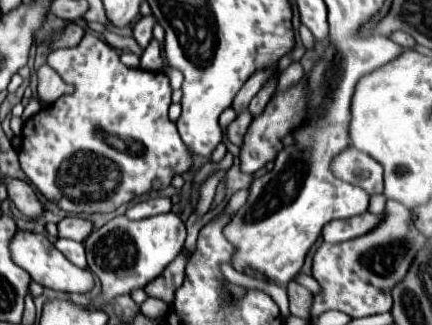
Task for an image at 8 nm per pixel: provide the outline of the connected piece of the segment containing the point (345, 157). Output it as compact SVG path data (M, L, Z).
M354 146L346 148L344 152L340 152L334 158L332 172L344 182L364 188L368 194L382 194L382 190L384 190L384 182L382 182L384 170L382 170L380 162L376 162L366 152L356 150Z

